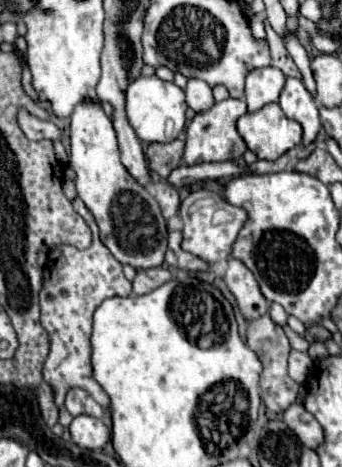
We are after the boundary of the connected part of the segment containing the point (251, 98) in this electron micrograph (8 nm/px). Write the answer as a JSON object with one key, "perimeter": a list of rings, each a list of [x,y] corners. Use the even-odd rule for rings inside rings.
{"perimeter":[[[275,67],[253,69],[245,81],[245,97],[249,111],[257,111],[267,103],[279,101],[279,93],[285,85],[285,75]]]}

